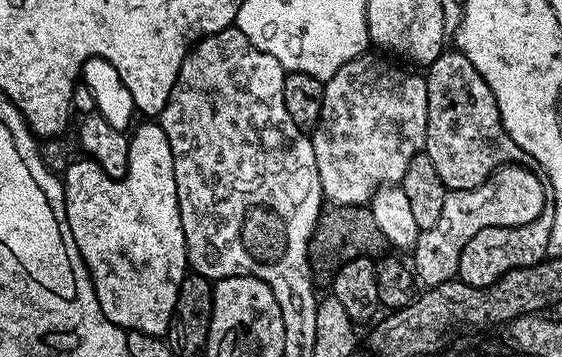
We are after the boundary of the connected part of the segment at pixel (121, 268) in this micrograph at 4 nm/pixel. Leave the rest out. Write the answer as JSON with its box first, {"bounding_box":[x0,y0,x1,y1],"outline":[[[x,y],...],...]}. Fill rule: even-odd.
{"bounding_box":[62,122,189,337],"outline":[[[159,122],[144,123],[148,124],[138,125],[136,133],[131,133],[128,173],[122,180],[112,180],[95,159],[81,158],[62,173],[62,183],[70,234],[74,234],[74,242],[88,268],[102,314],[128,332],[163,337],[174,314],[178,286],[182,286],[182,278],[189,271],[188,251],[174,182],[170,142]]]}

